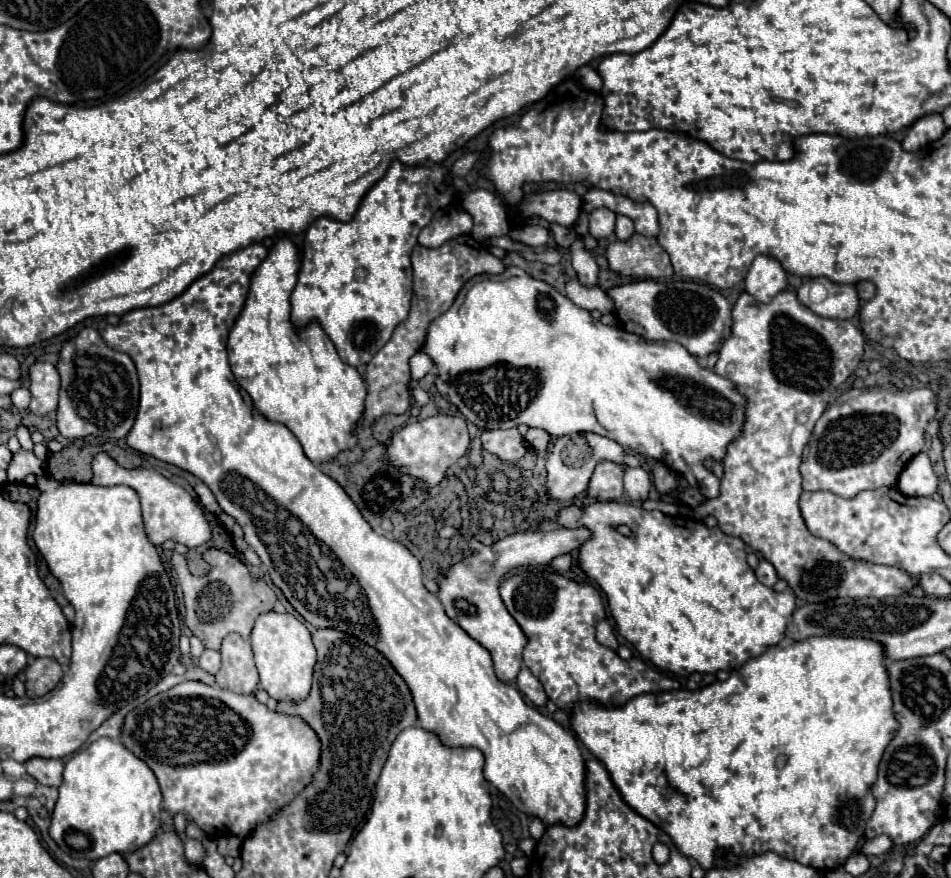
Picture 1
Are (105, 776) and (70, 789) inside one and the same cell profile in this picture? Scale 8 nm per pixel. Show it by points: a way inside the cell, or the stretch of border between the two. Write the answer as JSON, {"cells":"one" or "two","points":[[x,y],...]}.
{"cells":"one","points":[[89,802]]}

